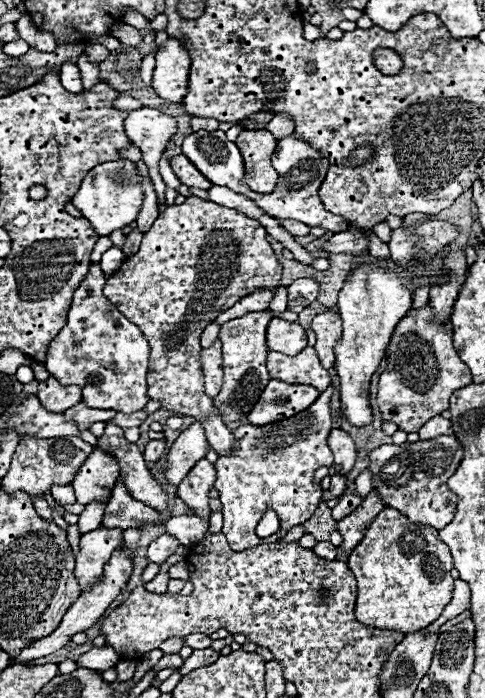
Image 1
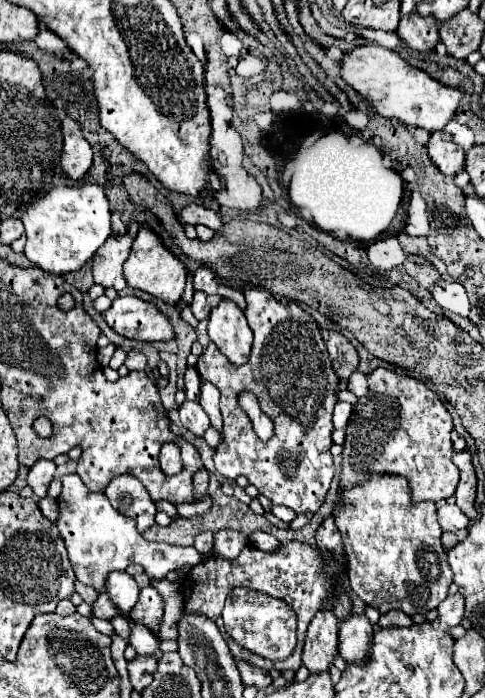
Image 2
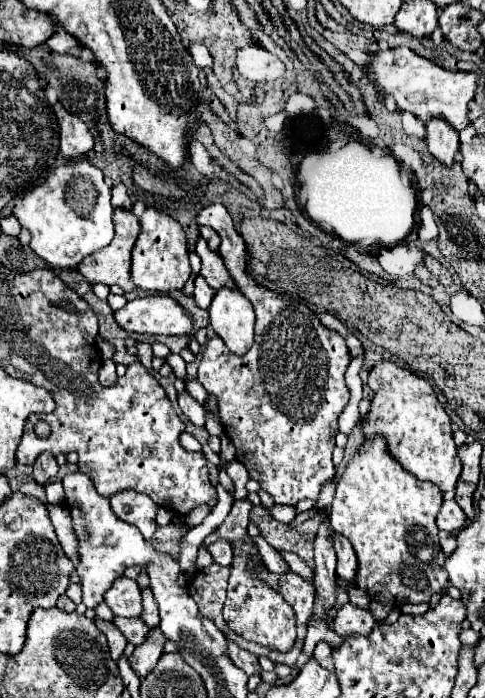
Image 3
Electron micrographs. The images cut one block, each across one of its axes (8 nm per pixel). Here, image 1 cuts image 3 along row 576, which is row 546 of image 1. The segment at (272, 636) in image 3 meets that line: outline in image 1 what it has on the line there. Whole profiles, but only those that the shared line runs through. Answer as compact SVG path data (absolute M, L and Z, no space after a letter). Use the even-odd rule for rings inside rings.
M328 386L318 400L306 410L300 412L298 416L292 416L290 420L282 420L282 422L274 422L274 424L266 424L266 426L252 426L252 424L244 424L234 432L236 438L236 448L232 454L228 456L220 456L218 462L214 464L218 478L214 488L220 492L220 502L222 502L222 512L224 512L224 528L222 532L228 538L228 544L232 550L242 552L260 544L270 544L270 542L278 542L280 538L286 536L286 532L296 526L296 524L304 524L314 510L318 508L320 500L322 500L322 488L314 484L312 474L316 468L320 466L330 466L332 464L332 452L326 444L326 438L332 430L332 420L330 420L330 396L332 396L332 386ZM268 508L274 508L278 518L280 518L280 530L268 538L258 538L256 536L256 524L260 522L260 518L264 516L264 512Z

